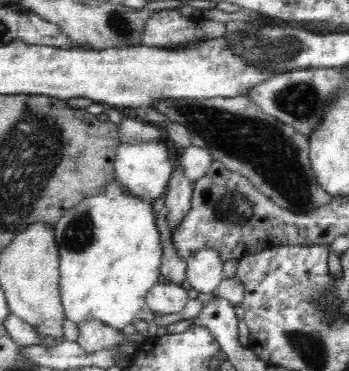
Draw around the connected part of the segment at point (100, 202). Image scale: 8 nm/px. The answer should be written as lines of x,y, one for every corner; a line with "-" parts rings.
116,177
105,184
98,193
82,198
67,209
54,225
60,252
60,295
65,315
70,320
78,323
84,318
94,318
120,330
132,323
145,305
148,291
158,283
163,256
162,232
158,228
154,198
133,193

